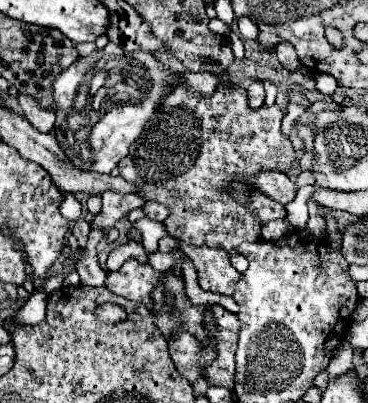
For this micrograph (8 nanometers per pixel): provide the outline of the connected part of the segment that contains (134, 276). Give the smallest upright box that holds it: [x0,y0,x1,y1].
[107,260,163,306]

